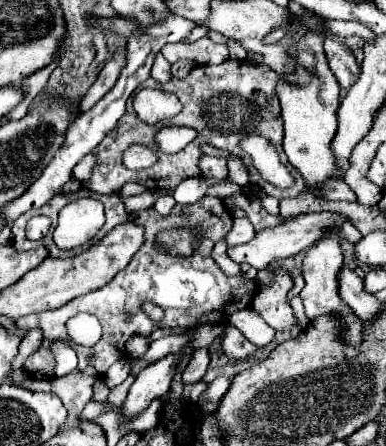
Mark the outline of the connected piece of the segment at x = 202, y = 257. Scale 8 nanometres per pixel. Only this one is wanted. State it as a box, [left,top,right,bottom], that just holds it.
[16,189,256,379]

